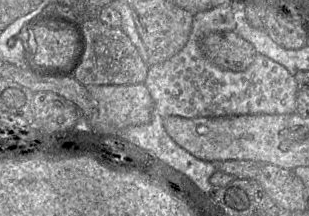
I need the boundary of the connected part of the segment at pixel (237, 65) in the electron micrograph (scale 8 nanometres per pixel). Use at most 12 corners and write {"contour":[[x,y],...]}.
{"contour":[[233,31],[203,36],[210,62],[233,72],[246,70],[257,54]]}

